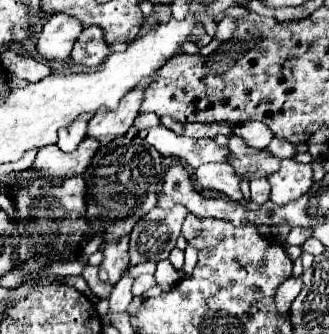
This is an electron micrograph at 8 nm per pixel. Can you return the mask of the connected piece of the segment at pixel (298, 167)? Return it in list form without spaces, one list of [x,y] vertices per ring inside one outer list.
[[[282,160],[280,170],[268,176],[272,186],[270,200],[278,206],[284,206],[292,200],[298,200],[312,186],[312,168],[310,164],[298,164],[294,160]]]

